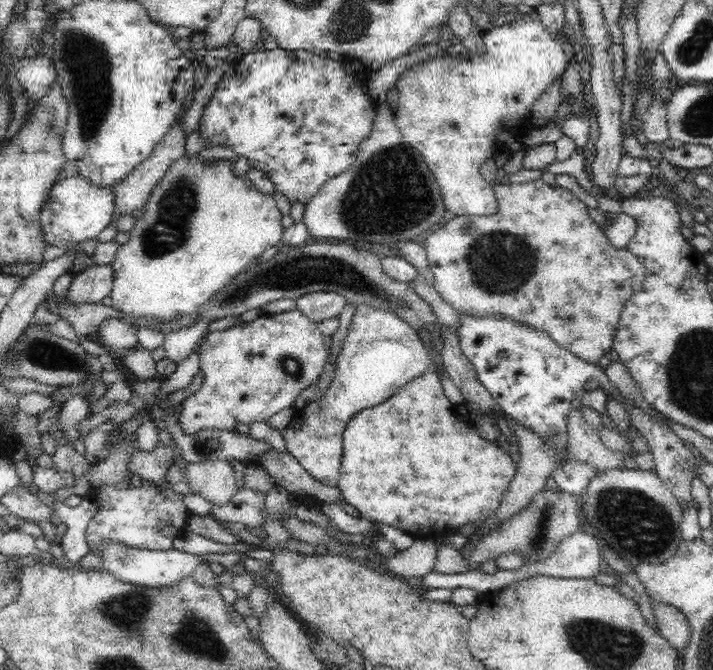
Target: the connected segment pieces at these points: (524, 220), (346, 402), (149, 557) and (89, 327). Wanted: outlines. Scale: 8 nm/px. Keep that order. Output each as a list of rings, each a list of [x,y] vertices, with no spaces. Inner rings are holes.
[[[500,179],[494,186],[492,193],[498,202],[496,213],[483,217],[456,216],[451,221],[446,222],[443,227],[427,236],[423,246],[428,255],[430,269],[432,269],[434,275],[435,289],[441,298],[457,311],[474,316],[506,315],[512,317],[514,321],[526,323],[548,333],[552,340],[556,341],[556,344],[568,349],[568,352],[572,352],[577,358],[588,363],[597,364],[605,352],[612,350],[613,334],[620,320],[620,313],[624,308],[624,303],[642,288],[643,282],[646,280],[647,270],[644,263],[627,248],[624,250],[612,248],[607,243],[604,231],[599,229],[598,224],[594,223],[588,216],[589,208],[587,207],[589,205],[584,206],[576,197],[572,197],[566,189],[562,189],[560,186],[557,189],[552,189],[547,184],[544,184],[542,179],[519,185],[510,184],[504,179]]]
[[[357,306],[348,336],[338,354],[336,370],[320,401],[296,410],[283,430],[289,452],[320,484],[338,487],[343,458],[343,435],[356,413],[387,402],[400,388],[432,368],[432,354],[417,332],[393,312]]]
[[[111,545],[101,550],[103,552],[103,566],[107,572],[124,584],[132,586],[143,586],[144,588],[172,588],[176,584],[180,584],[182,580],[186,580],[192,573],[200,561],[198,555],[187,554],[173,549],[172,551],[138,551],[128,547],[120,547],[120,545]]]
[[[51,294],[46,306],[47,308],[50,307],[50,312],[61,315],[61,318],[66,318],[66,320],[70,320],[73,324],[75,334],[78,337],[83,336],[88,338],[88,340],[94,340],[99,324],[106,317],[123,318],[116,309],[110,306],[104,306],[101,303],[82,304],[78,308],[61,306],[57,302],[57,297],[53,294]]]

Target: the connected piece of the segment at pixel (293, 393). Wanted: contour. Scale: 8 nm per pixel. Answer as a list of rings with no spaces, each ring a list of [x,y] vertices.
[[[300,309],[286,311],[282,313],[260,314],[259,317],[252,321],[242,322],[235,327],[229,327],[222,331],[209,331],[204,334],[202,342],[198,345],[197,355],[199,356],[199,365],[202,372],[203,380],[200,388],[184,400],[184,411],[179,418],[178,424],[182,427],[185,434],[196,434],[200,430],[224,430],[236,431],[239,424],[250,427],[256,423],[273,423],[276,414],[287,409],[293,409],[295,403],[299,400],[299,396],[304,390],[310,388],[312,384],[316,384],[322,374],[328,369],[327,359],[329,356],[326,346],[324,346],[324,336],[318,328],[317,322],[310,320],[306,314]]]

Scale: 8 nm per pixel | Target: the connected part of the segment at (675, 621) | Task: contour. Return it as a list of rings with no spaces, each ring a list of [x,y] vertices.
[[[661,602],[651,604],[655,614],[656,629],[659,635],[681,654],[692,640],[692,629],[685,616],[673,606],[664,606]]]

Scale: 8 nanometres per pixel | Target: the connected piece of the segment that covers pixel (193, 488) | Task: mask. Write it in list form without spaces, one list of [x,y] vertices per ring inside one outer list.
[[[230,460],[212,463],[188,464],[184,468],[184,480],[188,492],[204,498],[212,506],[226,506],[237,493],[235,476]]]

